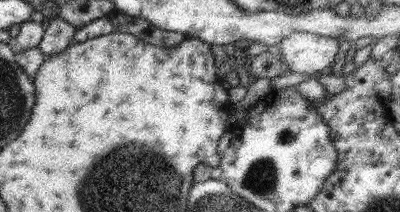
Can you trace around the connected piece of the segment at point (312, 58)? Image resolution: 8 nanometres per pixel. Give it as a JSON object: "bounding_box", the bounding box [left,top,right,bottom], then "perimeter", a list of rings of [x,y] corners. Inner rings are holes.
{"bounding_box":[276,31,338,75],"perimeter":[[[294,31],[276,43],[279,60],[289,72],[306,75],[328,72],[338,53],[338,40],[316,33]]]}

